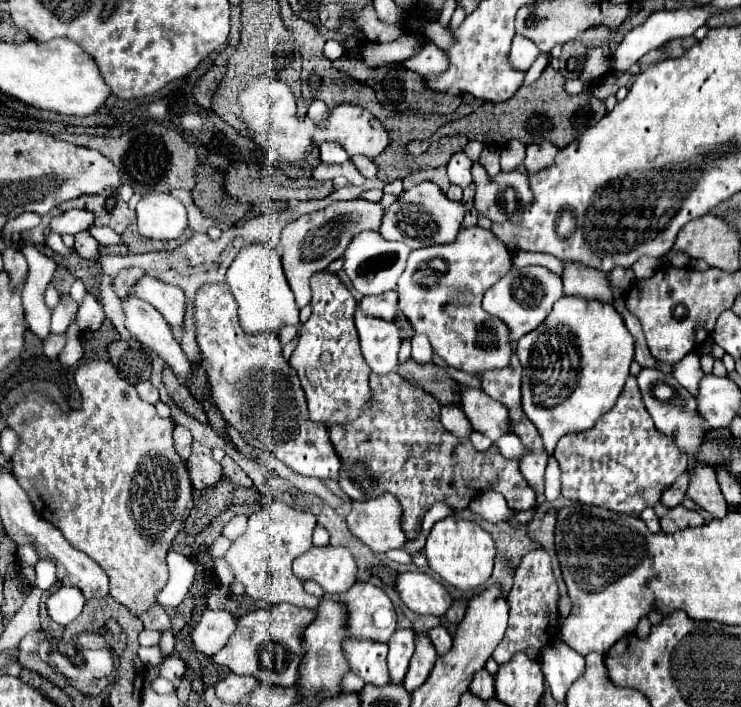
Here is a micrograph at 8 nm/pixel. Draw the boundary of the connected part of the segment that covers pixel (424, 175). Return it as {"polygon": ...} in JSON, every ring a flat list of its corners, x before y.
{"polygon":[[446,167,416,171,416,173,412,173,412,175,408,175,408,177,404,179,404,187,408,189,408,187,414,187,416,183,422,183,422,181,432,181,432,183,436,183,444,193,446,193,446,189,450,187,450,181,448,181,448,177,446,177]]}

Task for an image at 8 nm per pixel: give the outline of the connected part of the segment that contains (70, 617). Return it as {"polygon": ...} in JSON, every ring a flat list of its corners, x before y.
{"polygon":[[60,587,56,593,52,593,46,601,48,607,48,615,60,623,60,625,68,625,72,623,84,609,86,599,84,593,78,587]]}

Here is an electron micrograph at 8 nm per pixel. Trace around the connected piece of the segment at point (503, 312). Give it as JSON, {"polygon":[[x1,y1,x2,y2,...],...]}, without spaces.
{"polygon":[[528,265,522,269,510,269,506,277,502,277,496,285,492,285,484,295,484,309,498,319,502,319,510,329,512,343,518,343,520,337,536,329,550,313,552,305,564,297,562,279,542,265]]}

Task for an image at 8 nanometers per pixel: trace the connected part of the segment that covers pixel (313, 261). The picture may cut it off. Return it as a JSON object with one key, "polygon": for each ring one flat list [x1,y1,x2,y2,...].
{"polygon":[[352,199,352,201,336,201,330,207,304,215,284,227,282,237,280,237,282,267,296,295,298,307,304,307,310,303,308,279,316,271,326,269,332,261,342,257,344,247,348,247,350,239,354,239,360,231,368,231,368,229,378,231,382,217,384,217,384,207,380,203,374,203,368,199]]}

